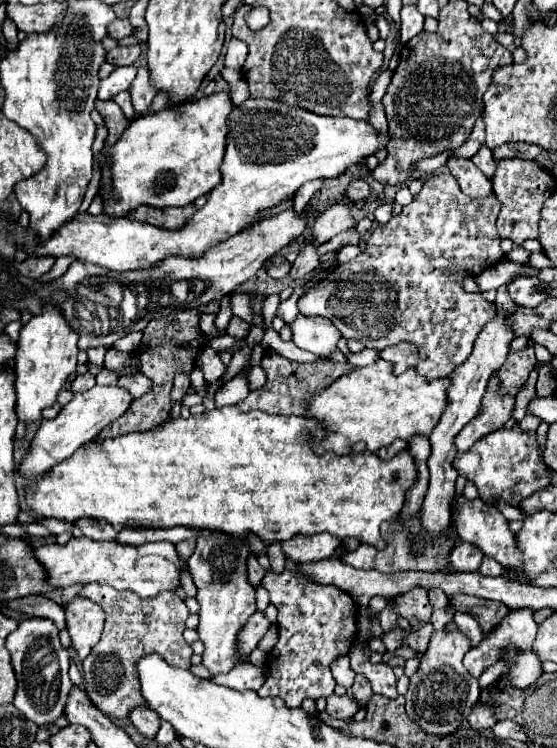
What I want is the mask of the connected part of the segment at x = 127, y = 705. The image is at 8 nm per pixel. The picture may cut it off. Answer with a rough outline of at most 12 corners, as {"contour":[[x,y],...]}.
{"contour":[[107,585],[79,595],[107,615],[83,661],[85,693],[123,721],[143,707],[139,659],[191,667],[189,609]]}

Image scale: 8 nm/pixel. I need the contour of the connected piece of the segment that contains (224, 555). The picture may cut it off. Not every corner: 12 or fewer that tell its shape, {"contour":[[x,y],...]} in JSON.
{"contour":[[201,539],[187,565],[197,585],[203,665],[243,663],[237,635],[255,609],[249,551]]}

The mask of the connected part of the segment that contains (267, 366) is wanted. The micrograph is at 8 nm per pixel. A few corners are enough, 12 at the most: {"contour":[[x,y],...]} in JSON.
{"contour":[[265,349],[265,387],[241,411],[307,415],[317,391],[355,369],[319,359],[297,363]]}

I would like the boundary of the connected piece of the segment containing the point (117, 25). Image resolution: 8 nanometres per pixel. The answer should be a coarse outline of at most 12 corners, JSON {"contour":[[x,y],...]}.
{"contour":[[115,19],[107,29],[113,39],[133,33],[129,19]]}

